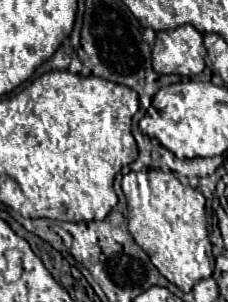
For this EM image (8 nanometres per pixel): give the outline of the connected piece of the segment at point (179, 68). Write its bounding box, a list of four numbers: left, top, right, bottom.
[152,24,206,76]

